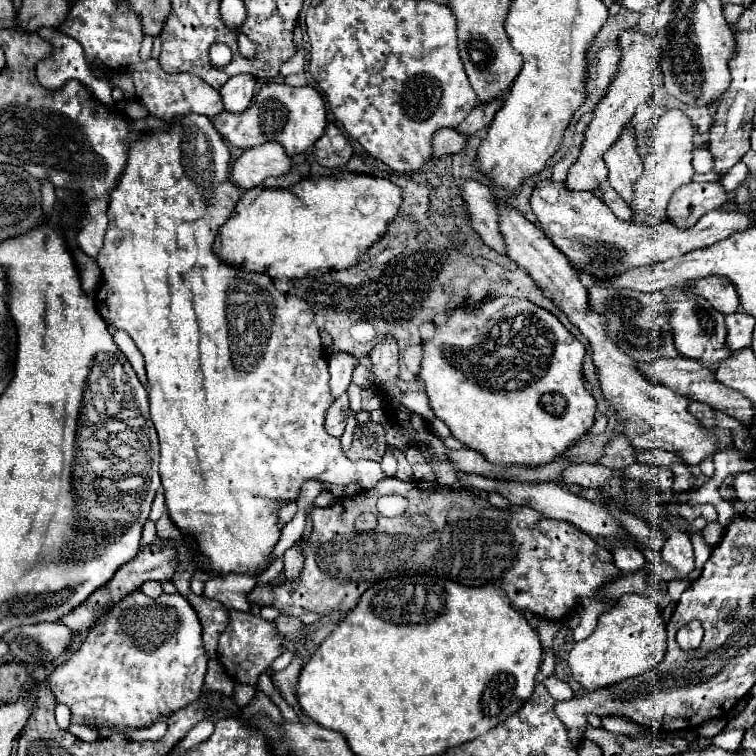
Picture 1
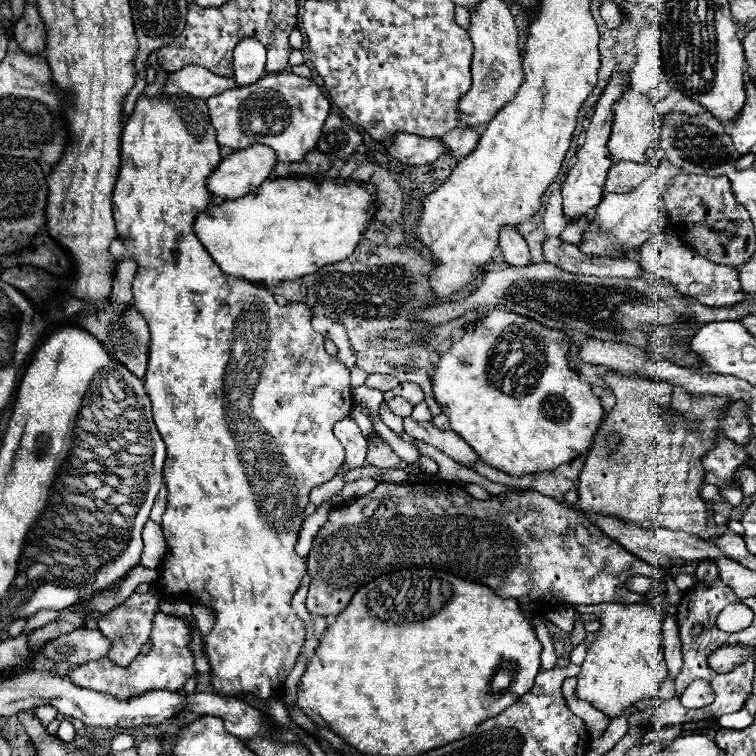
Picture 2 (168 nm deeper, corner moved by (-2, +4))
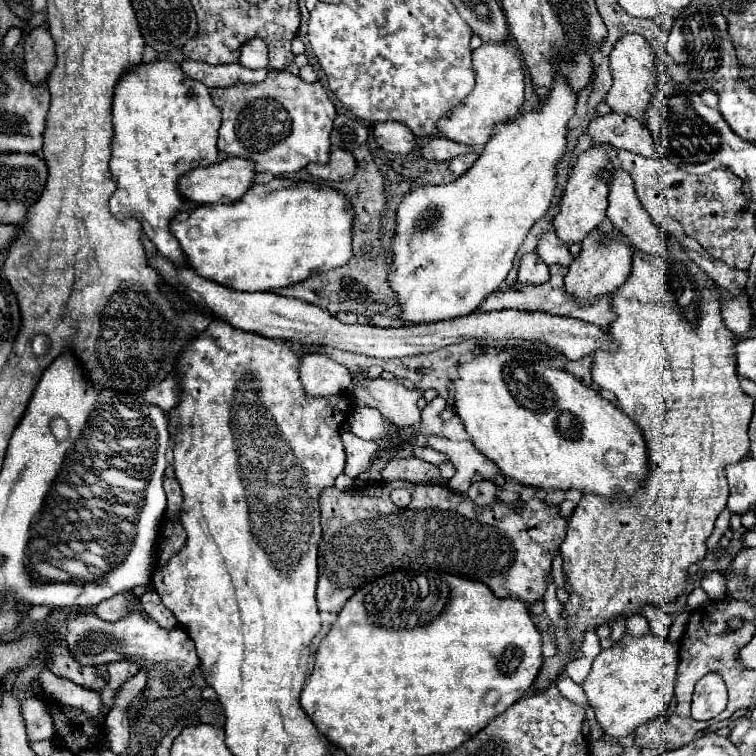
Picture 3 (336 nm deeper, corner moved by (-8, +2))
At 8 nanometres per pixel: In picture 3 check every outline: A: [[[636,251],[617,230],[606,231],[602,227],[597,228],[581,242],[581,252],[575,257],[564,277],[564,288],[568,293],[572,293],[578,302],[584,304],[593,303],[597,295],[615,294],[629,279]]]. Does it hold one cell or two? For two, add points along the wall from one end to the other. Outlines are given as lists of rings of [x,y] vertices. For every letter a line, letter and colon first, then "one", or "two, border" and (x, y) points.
A: one

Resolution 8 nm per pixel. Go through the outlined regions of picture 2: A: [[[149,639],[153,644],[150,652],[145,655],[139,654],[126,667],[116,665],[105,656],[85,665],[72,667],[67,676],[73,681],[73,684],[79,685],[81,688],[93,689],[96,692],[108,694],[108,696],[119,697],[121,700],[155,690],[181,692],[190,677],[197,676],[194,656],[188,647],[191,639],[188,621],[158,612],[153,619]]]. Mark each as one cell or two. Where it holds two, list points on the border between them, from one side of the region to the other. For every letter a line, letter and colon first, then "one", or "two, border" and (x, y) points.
A: one

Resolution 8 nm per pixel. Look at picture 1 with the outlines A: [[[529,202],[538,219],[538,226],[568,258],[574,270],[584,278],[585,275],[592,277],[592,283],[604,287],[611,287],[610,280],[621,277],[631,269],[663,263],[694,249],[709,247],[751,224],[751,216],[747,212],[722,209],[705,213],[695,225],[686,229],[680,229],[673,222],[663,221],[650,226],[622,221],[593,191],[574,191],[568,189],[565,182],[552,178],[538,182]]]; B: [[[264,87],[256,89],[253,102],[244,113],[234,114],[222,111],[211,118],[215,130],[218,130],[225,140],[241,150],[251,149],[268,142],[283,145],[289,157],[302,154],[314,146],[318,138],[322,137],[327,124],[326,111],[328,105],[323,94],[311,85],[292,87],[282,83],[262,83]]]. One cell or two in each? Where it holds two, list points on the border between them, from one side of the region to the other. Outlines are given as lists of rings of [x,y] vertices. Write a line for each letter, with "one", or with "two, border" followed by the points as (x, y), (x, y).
A: one
B: one

